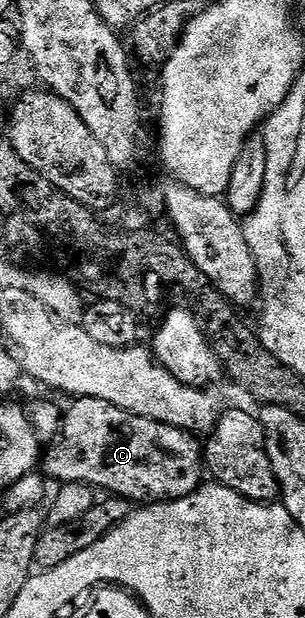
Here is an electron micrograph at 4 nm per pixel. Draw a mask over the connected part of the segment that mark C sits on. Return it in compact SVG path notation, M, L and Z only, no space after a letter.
M76 398L71 403L68 413L63 413L58 442L52 444L42 456L42 472L49 481L86 484L96 490L105 488L105 493L120 496L136 506L186 498L201 487L203 480L200 479L206 476L204 449L193 433L157 420L135 416L110 402L95 398Z

